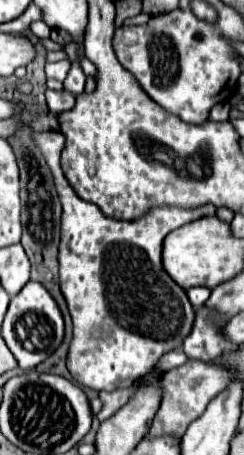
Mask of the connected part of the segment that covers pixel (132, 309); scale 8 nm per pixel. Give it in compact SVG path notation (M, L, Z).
M51 130L51 132L41 132L41 134L35 134L35 142L37 142L37 146L43 150L43 156L45 156L47 164L49 164L53 176L55 176L55 186L57 186L57 192L59 192L59 200L61 200L61 204L63 204L61 246L59 246L59 282L61 282L61 292L63 292L63 296L65 296L65 300L67 300L67 308L69 308L71 318L73 318L73 340L71 340L69 354L67 354L67 368L69 368L73 380L75 380L79 386L85 386L85 388L93 388L93 390L99 390L99 392L101 392L101 390L113 392L113 390L117 390L117 388L129 388L135 380L139 380L139 378L143 378L147 372L151 372L153 366L157 364L157 360L159 360L163 354L181 348L183 338L187 338L187 334L191 332L193 322L195 322L195 310L193 310L193 306L191 306L191 302L189 302L185 290L183 290L183 288L165 272L165 268L163 268L163 240L165 240L165 236L167 236L169 232L173 232L175 228L181 228L181 226L185 226L185 224L189 224L189 222L193 222L193 220L197 220L197 218L203 218L203 216L215 216L215 210L217 210L217 208L211 206L211 204L203 204L203 206L199 206L199 208L155 206L155 208L151 208L149 212L145 212L145 216L141 216L141 218L137 218L137 220L113 220L113 218L105 216L105 214L99 210L99 206L81 200L81 198L75 194L75 190L69 186L69 182L67 182L67 178L65 178L65 174L63 174L63 170L61 170L61 150L63 150L63 146L65 146L63 134L61 134L61 132L53 132L53 130Z

